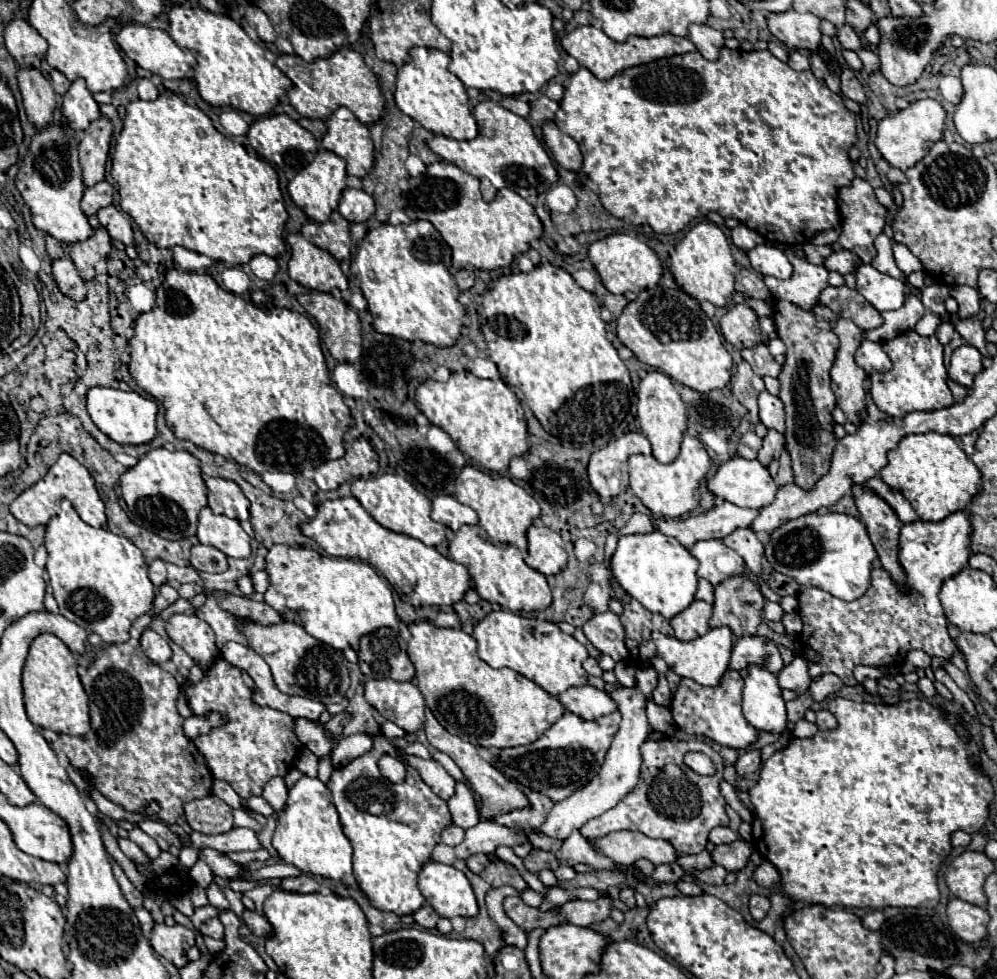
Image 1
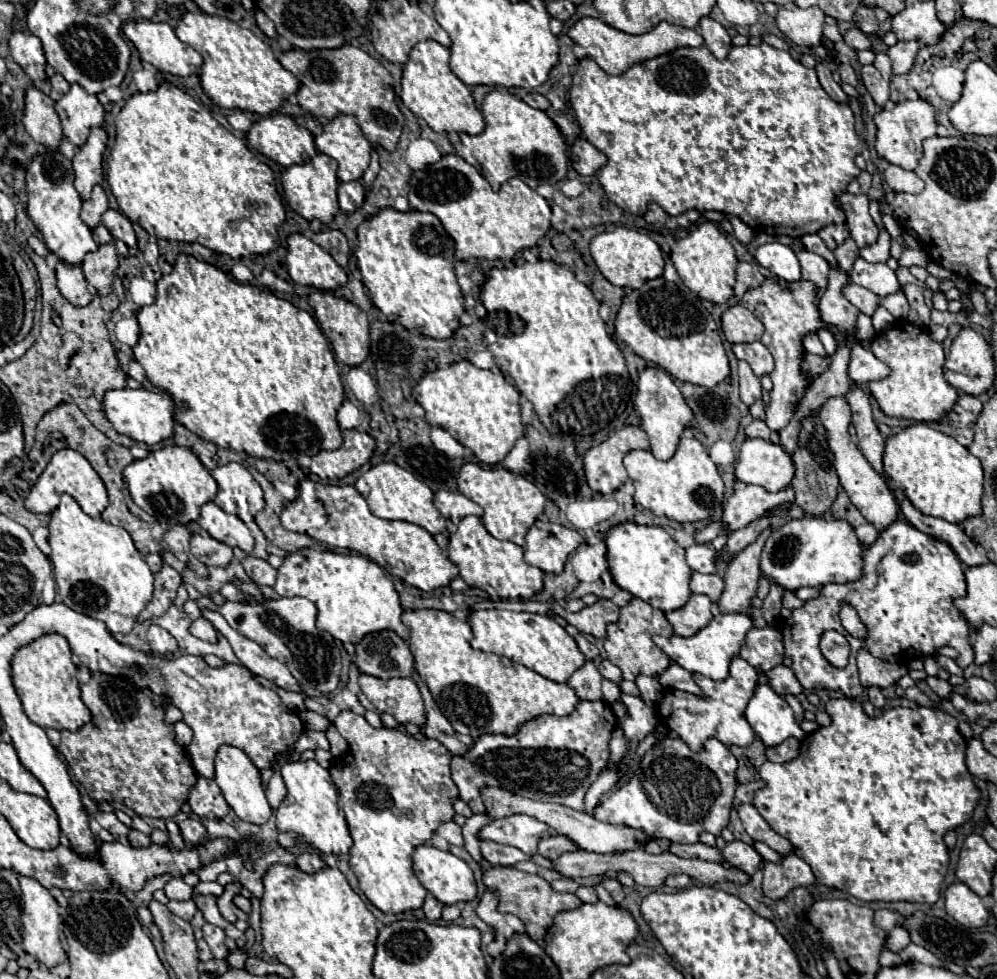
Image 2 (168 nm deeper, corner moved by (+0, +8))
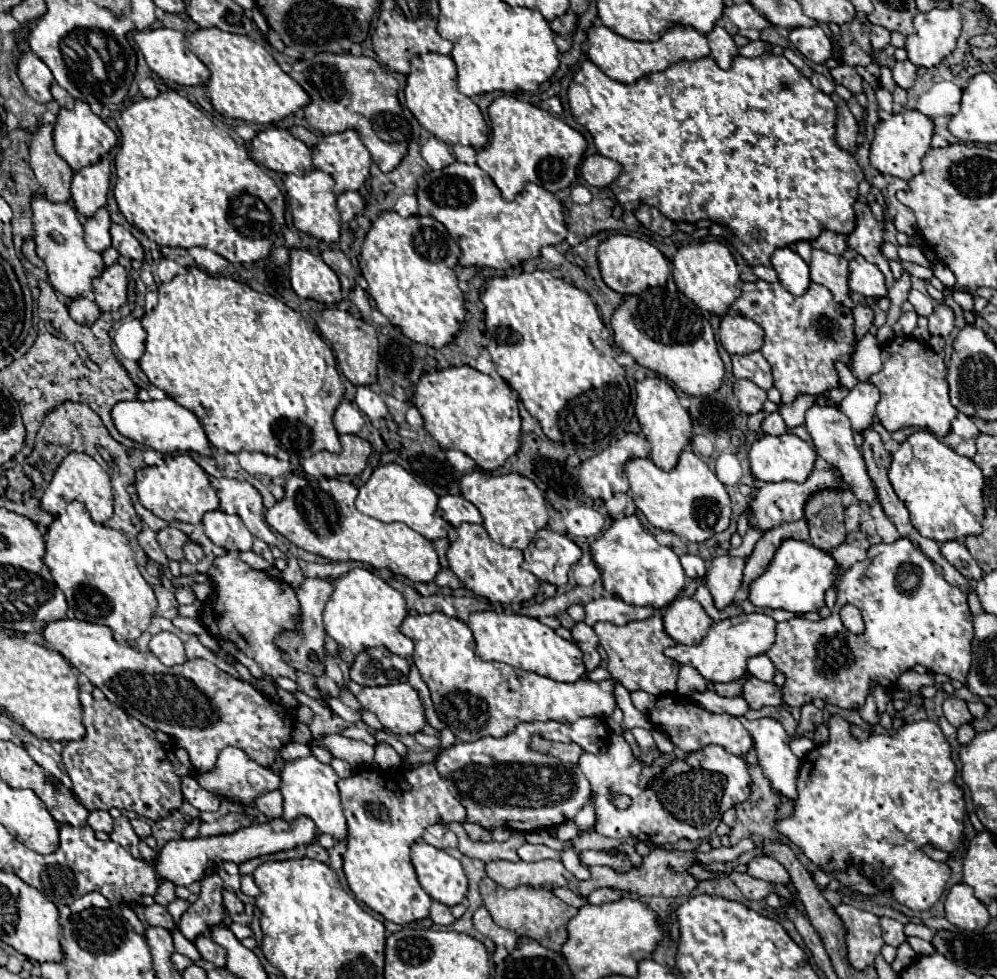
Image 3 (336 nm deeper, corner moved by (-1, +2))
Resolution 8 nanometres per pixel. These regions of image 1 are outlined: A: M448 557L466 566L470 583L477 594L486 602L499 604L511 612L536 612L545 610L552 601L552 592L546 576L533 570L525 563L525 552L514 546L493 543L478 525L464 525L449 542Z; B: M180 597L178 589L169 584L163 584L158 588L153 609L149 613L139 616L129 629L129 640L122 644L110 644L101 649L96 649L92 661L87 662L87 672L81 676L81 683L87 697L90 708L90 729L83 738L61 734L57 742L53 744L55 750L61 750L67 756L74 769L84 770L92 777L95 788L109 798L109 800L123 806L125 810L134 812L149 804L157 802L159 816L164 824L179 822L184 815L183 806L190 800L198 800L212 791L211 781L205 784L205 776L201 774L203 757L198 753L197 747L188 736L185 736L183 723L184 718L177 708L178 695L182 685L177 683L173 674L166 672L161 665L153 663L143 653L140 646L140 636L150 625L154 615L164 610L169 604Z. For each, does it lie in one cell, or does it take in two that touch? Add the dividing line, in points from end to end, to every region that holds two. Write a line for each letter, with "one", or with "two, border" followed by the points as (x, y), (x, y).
A: one
B: one

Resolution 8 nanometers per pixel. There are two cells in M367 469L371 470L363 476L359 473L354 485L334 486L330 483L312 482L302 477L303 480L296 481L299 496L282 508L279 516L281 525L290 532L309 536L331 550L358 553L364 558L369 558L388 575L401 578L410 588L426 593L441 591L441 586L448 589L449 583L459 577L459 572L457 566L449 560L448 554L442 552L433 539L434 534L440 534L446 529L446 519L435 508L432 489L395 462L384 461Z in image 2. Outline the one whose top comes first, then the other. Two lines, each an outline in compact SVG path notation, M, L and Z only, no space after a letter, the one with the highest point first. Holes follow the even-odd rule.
M384 461L369 466L369 472L363 476L358 474L354 488L365 498L369 510L378 518L386 520L404 520L421 526L429 534L440 534L446 529L445 517L441 516L433 503L434 493L429 485L421 482L411 472L407 472L401 465L395 462Z
M302 478L296 481L299 496L285 504L279 516L286 530L305 534L331 550L358 553L373 560L388 575L401 578L410 588L426 593L441 591L441 586L448 589L449 583L459 577L457 566L451 563L448 554L441 551L433 535L421 526L373 515L354 485L334 486Z

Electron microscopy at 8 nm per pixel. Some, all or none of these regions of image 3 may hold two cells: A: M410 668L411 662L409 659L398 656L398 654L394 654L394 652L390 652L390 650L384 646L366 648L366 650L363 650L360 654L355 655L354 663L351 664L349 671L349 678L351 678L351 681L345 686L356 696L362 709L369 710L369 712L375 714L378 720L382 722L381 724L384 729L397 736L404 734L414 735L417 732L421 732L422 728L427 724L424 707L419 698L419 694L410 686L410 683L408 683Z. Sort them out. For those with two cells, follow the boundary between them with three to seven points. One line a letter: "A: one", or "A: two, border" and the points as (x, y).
A: two, border (351, 681), (370, 686), (398, 682), (407, 683)

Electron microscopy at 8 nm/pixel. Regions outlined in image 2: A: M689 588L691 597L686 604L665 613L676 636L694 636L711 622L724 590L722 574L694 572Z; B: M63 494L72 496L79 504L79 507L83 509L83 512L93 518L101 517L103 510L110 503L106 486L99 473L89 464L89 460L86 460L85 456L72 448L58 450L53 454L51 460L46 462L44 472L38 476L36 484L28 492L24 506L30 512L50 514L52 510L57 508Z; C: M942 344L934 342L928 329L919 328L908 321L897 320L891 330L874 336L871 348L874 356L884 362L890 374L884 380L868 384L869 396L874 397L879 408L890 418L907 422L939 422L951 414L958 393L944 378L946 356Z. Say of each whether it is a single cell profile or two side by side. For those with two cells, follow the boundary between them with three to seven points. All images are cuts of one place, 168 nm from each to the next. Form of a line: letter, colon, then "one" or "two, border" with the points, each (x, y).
A: two, border (691, 593), (703, 594), (715, 607)
B: one
C: one

